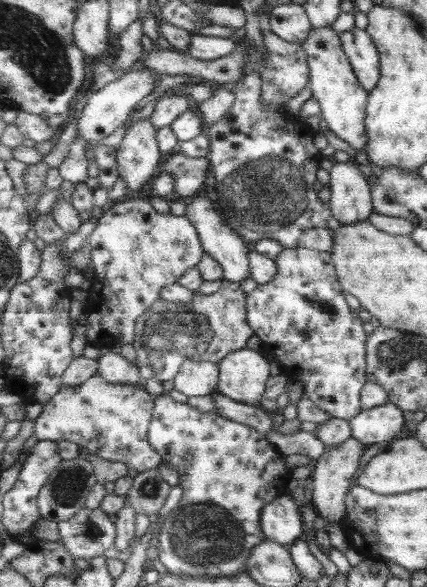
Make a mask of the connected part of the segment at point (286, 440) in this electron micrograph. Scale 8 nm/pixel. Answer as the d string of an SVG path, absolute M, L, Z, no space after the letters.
M275 430L268 437L285 455L298 454L299 456L301 454L317 461L326 454L329 447L320 440L320 437L317 437L316 432L299 431L291 435L282 435Z

